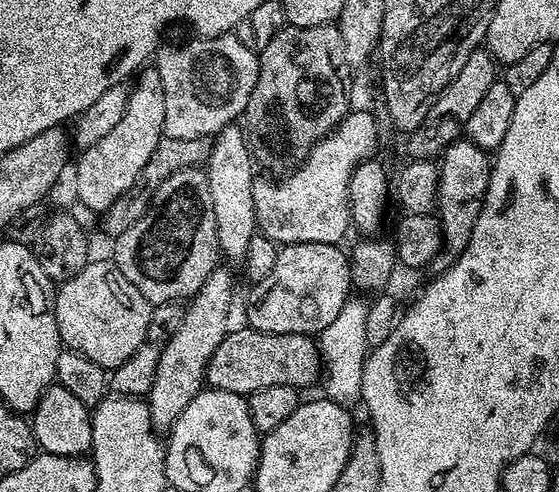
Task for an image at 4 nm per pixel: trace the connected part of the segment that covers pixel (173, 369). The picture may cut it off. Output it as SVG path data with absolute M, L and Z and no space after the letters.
M218 265L203 281L199 293L195 293L188 300L183 313L183 325L161 347L159 365L155 369L155 381L151 385L147 396L149 412L154 428L168 429L173 422L191 405L191 401L206 386L205 370L209 358L219 349L225 336L231 330L229 324L229 310L233 307L233 275L225 268Z

